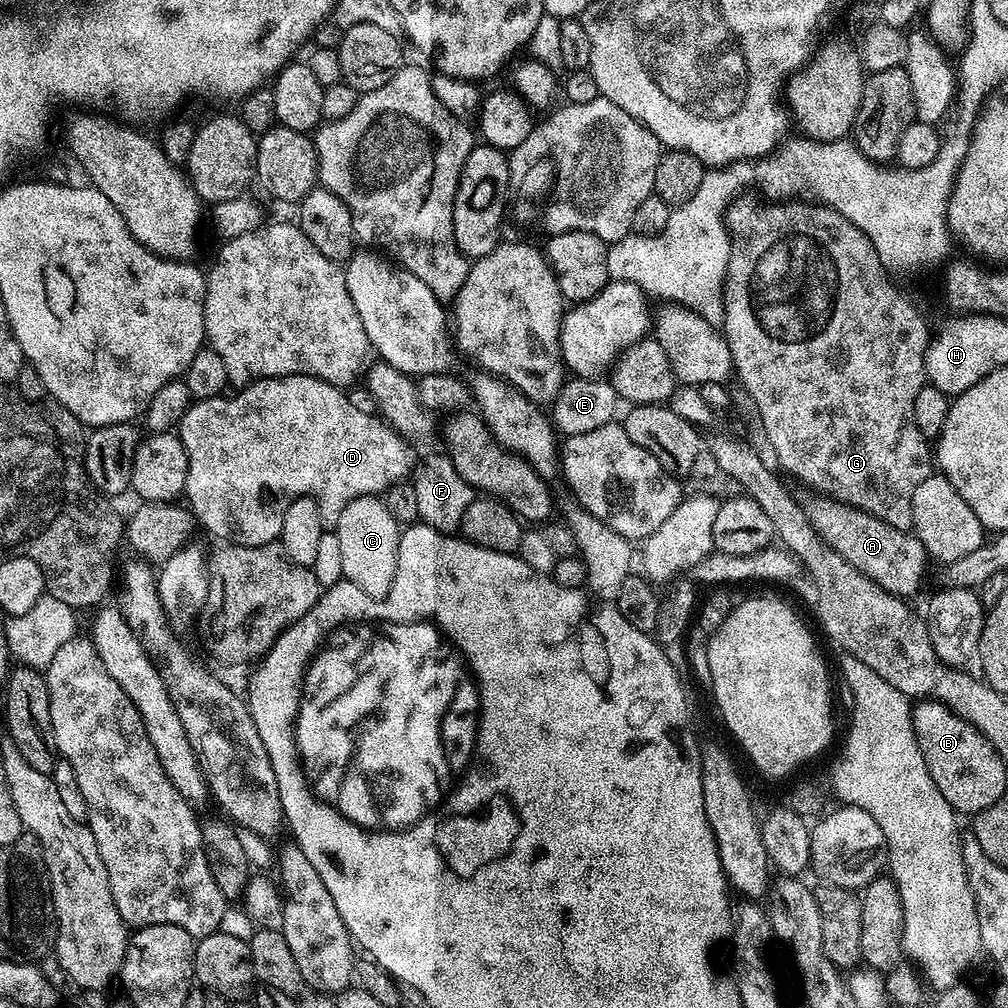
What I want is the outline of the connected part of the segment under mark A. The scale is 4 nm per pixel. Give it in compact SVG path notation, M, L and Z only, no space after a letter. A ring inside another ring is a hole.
M816 498L807 509L807 515L826 545L831 546L846 562L852 563L883 590L901 598L912 598L923 586L930 557L922 542L911 531L903 532L848 504L839 504L827 498Z

